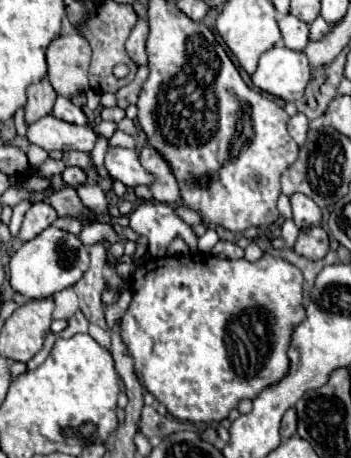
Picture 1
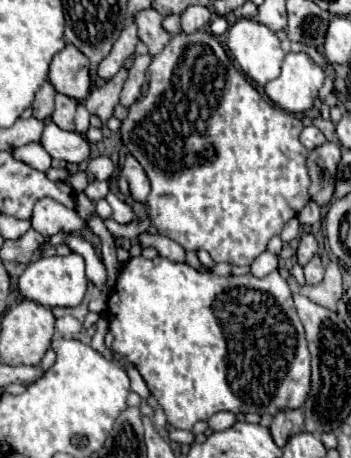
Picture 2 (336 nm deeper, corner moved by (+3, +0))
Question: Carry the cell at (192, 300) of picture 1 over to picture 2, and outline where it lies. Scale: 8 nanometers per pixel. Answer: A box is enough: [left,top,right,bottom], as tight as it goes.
[108,256,310,430]

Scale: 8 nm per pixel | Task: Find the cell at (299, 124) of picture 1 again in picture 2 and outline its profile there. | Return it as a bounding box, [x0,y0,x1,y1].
[300,126,326,150]

